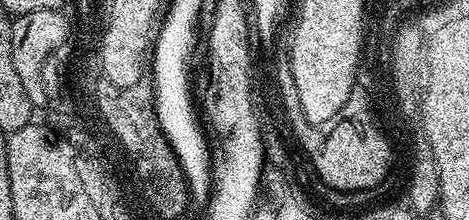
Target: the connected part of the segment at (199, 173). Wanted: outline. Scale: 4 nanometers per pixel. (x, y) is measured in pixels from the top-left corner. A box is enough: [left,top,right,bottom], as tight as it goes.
[153,16,211,204]

